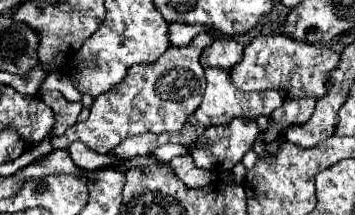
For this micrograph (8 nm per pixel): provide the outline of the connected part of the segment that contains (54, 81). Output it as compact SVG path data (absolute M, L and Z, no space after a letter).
M56 71L55 73L49 74L43 82L43 85L39 88L37 95L40 97L46 91L57 90L63 93L64 97L69 101L81 101L82 95L73 86L70 78L62 73L61 71Z

